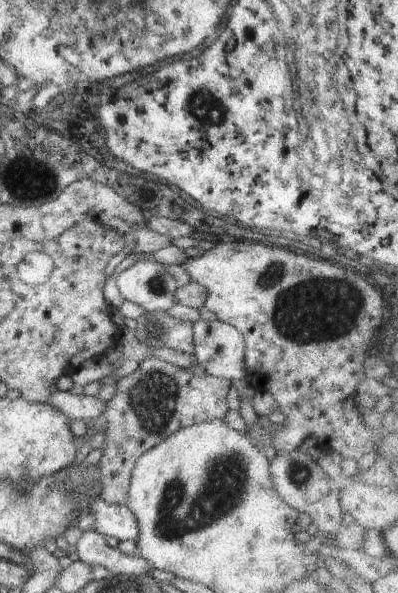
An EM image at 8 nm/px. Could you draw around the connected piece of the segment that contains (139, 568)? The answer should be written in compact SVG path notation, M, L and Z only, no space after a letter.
M96 530L83 531L74 551L79 556L79 561L85 564L99 565L107 568L115 576L137 575L145 576L155 570L145 558L138 553L131 555L123 552L122 547L112 548L106 542L102 534Z

